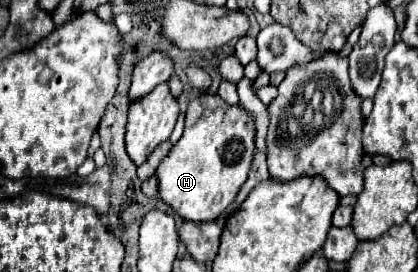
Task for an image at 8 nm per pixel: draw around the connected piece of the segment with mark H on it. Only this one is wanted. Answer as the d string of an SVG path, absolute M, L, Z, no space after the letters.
M203 94L189 102L185 132L177 144L173 144L169 156L157 168L159 198L169 204L185 222L205 224L219 218L219 214L235 200L239 188L247 180L251 160L255 154L255 120L253 114L241 106L229 106L225 100L213 94Z

